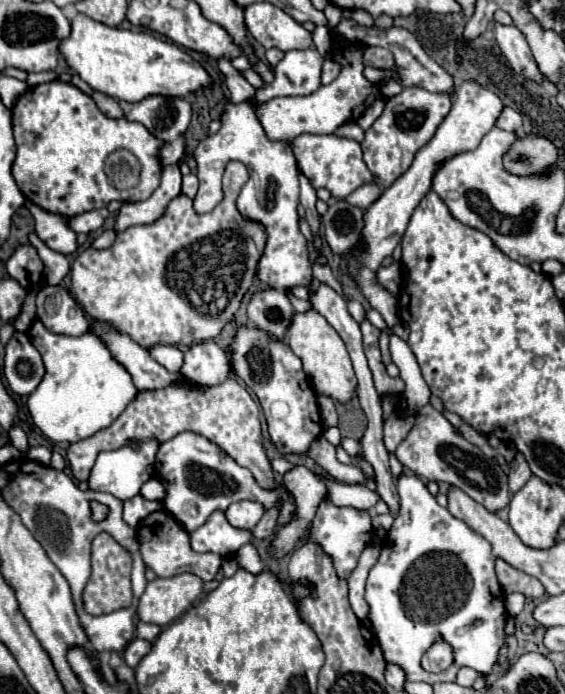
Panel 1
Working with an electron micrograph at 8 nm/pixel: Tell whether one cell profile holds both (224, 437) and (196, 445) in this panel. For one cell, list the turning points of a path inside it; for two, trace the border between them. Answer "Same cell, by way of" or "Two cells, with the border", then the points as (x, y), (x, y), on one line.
Two cells, with the border (160, 444), (173, 440), (182, 432), (194, 432), (194, 434), (199, 434), (212, 444), (219, 446), (232, 460), (250, 470), (258, 481)

